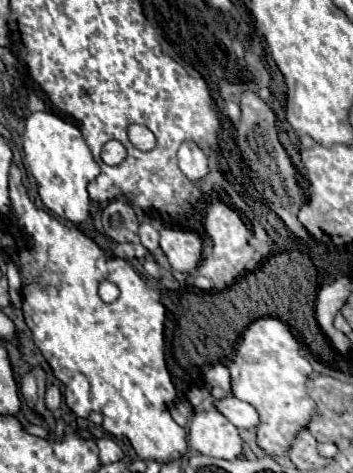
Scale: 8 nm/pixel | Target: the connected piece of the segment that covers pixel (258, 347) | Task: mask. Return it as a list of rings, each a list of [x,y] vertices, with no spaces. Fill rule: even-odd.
[[[261,317],[247,325],[237,345],[235,360],[230,364],[233,395],[251,403],[261,417],[257,429],[257,443],[269,455],[283,457],[299,429],[303,429],[315,413],[315,403],[307,395],[305,383],[313,373],[313,367],[299,353],[299,343],[291,335],[288,325],[275,317]]]

